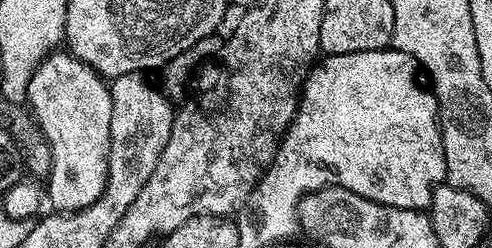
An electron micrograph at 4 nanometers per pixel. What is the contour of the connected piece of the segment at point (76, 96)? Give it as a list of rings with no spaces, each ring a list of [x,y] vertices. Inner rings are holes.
[[[67,50],[49,53],[37,66],[29,84],[27,103],[50,145],[51,172],[46,196],[52,208],[76,212],[101,197],[109,172],[111,89],[100,73]]]

